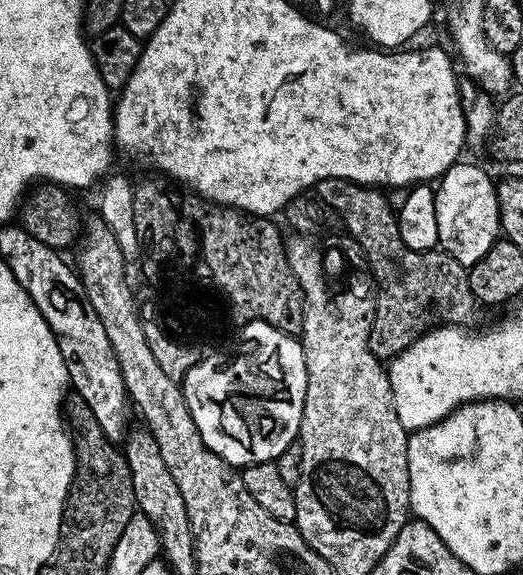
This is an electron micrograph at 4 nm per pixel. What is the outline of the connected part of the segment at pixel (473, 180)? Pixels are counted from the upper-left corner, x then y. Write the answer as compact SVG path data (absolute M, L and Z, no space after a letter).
M460 160L451 165L436 183L435 218L438 219L438 245L466 268L472 267L500 235L496 183L479 166Z

